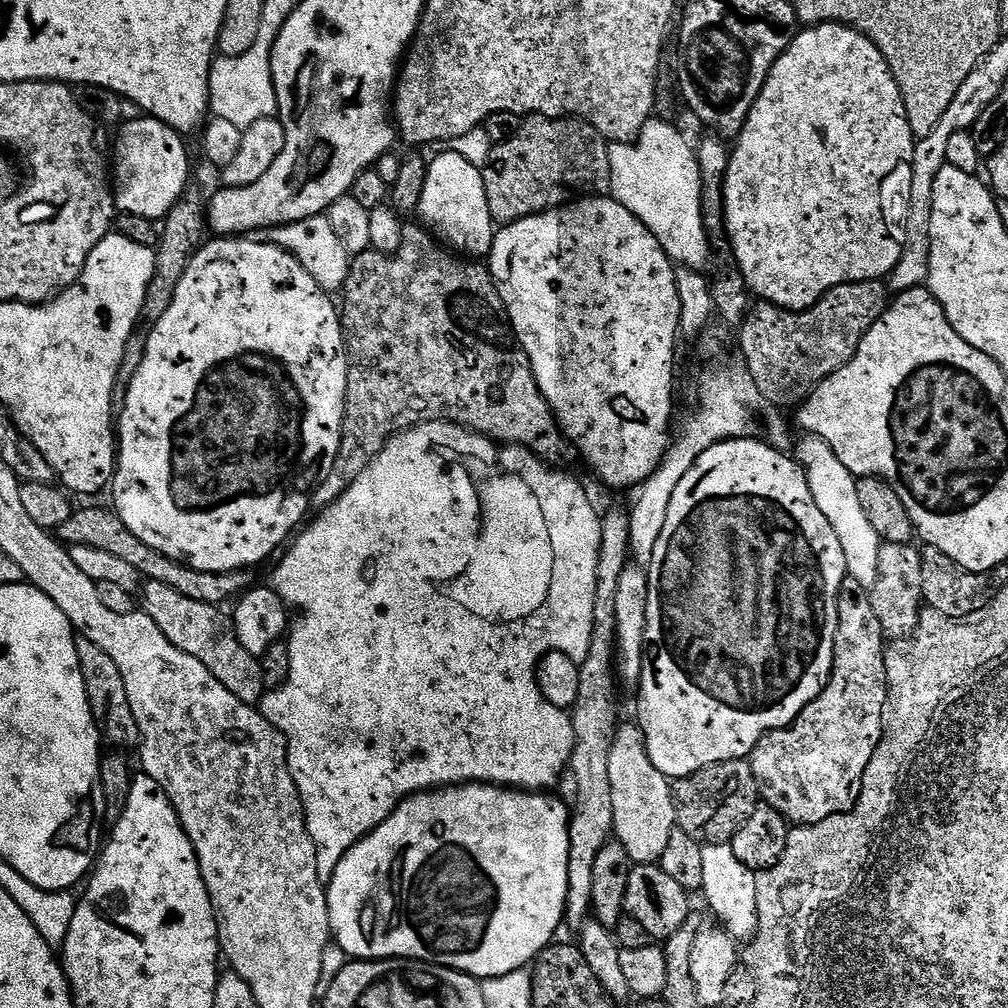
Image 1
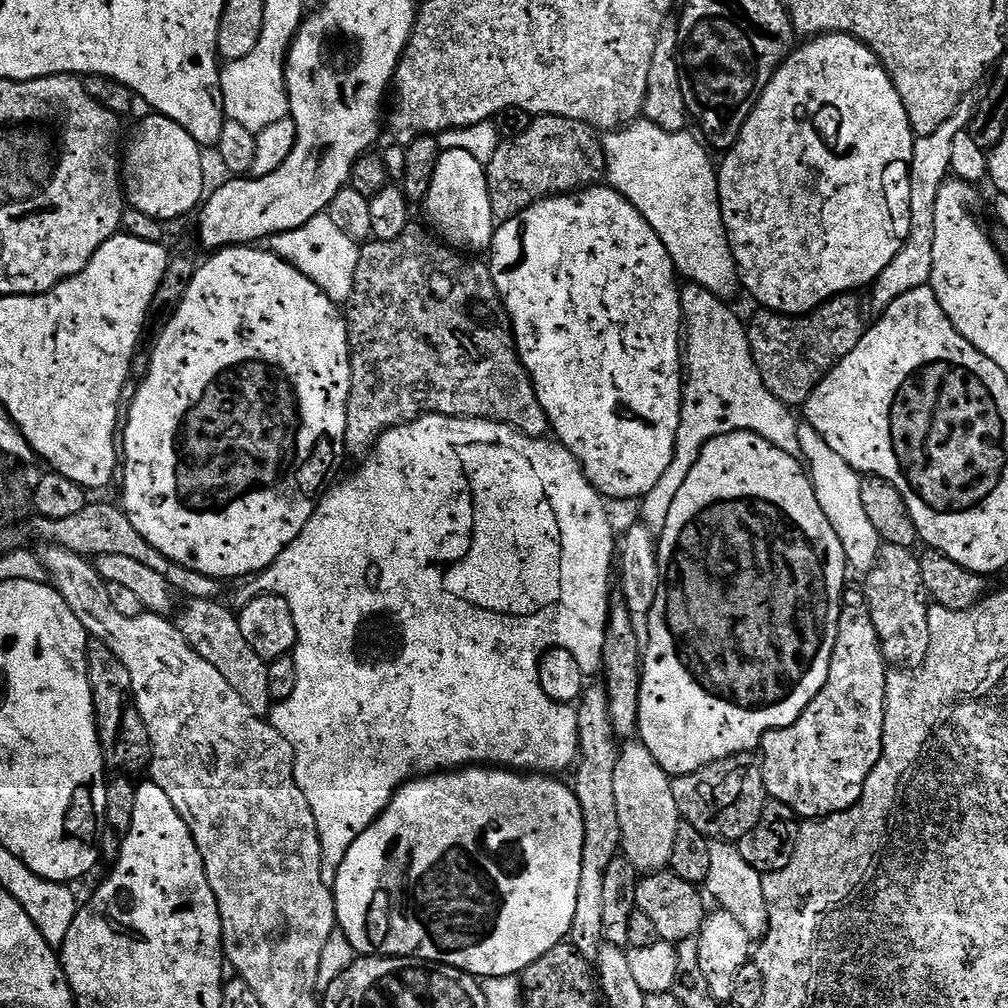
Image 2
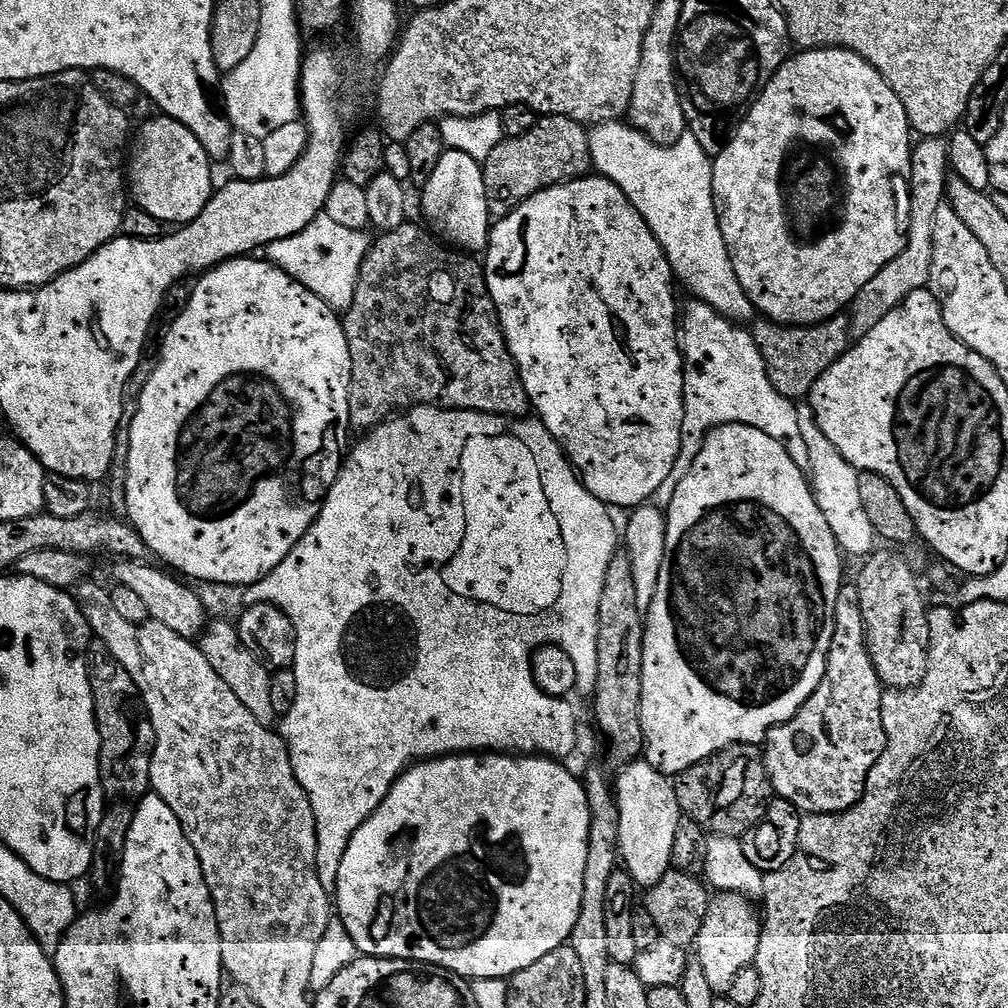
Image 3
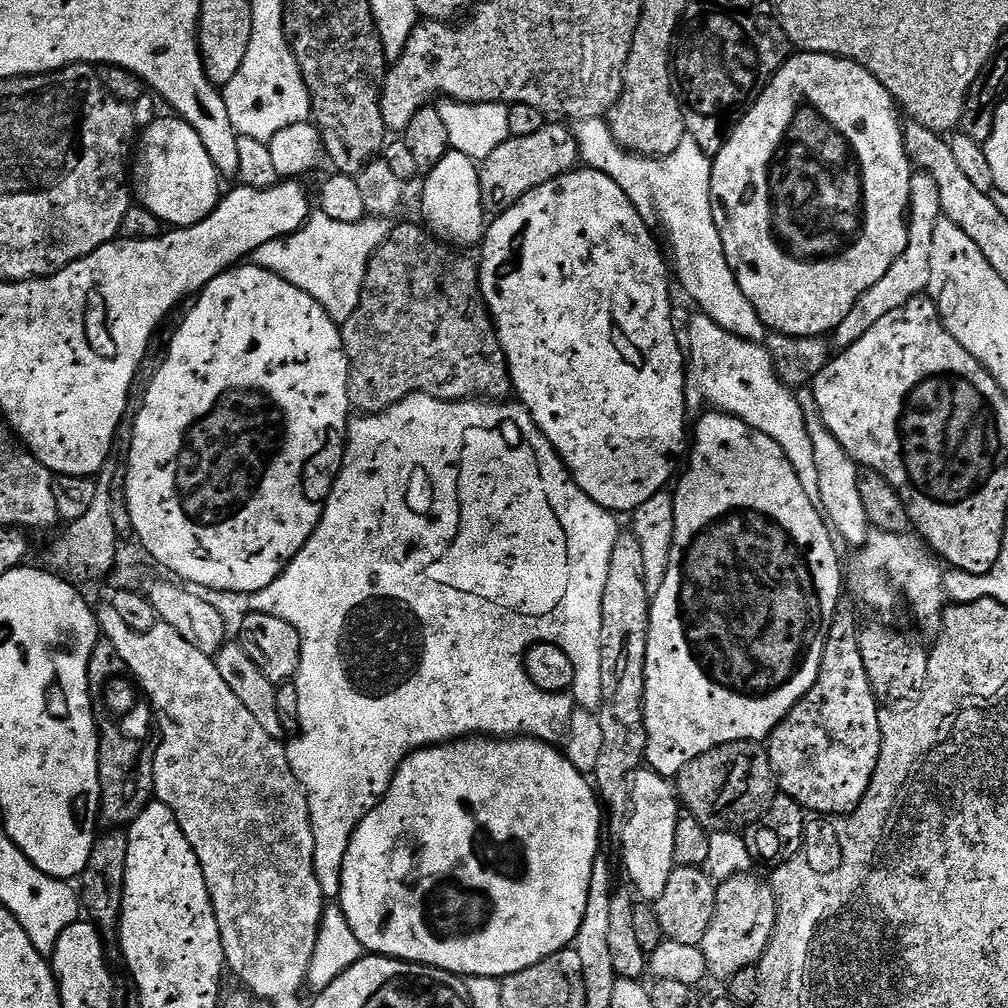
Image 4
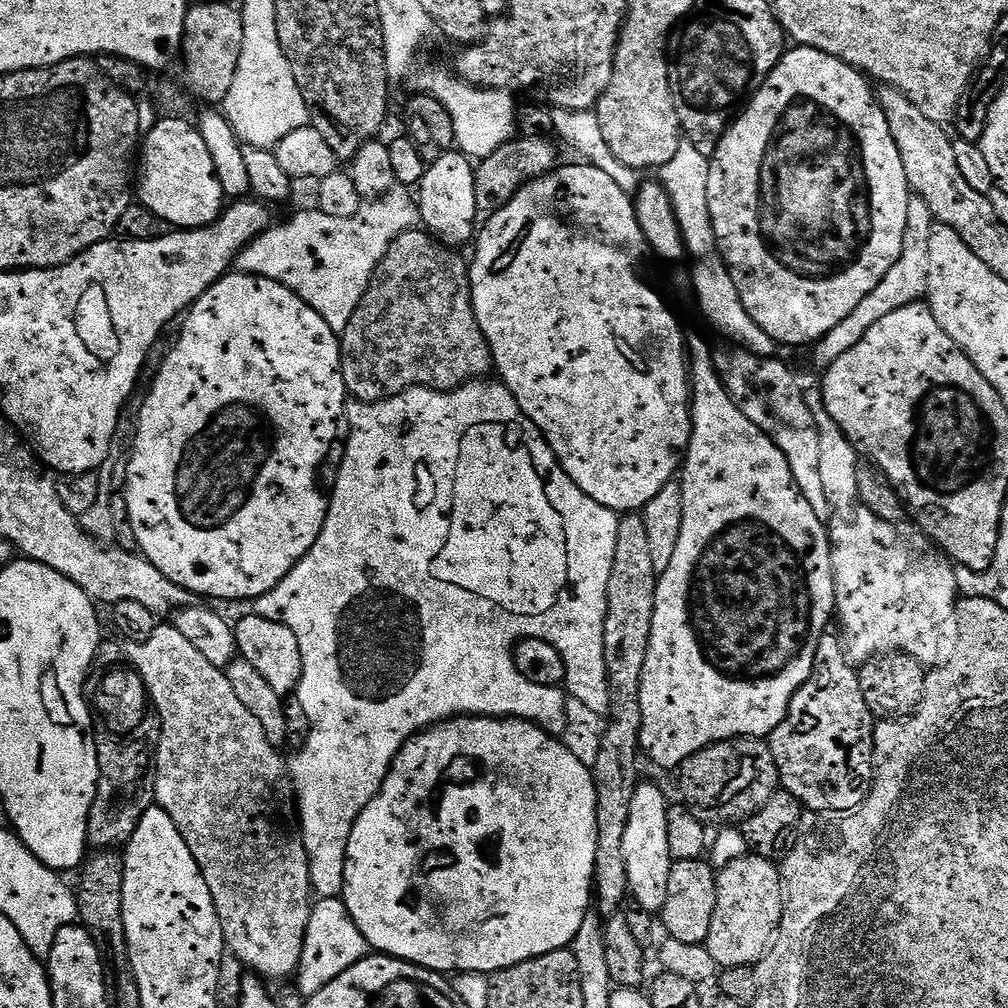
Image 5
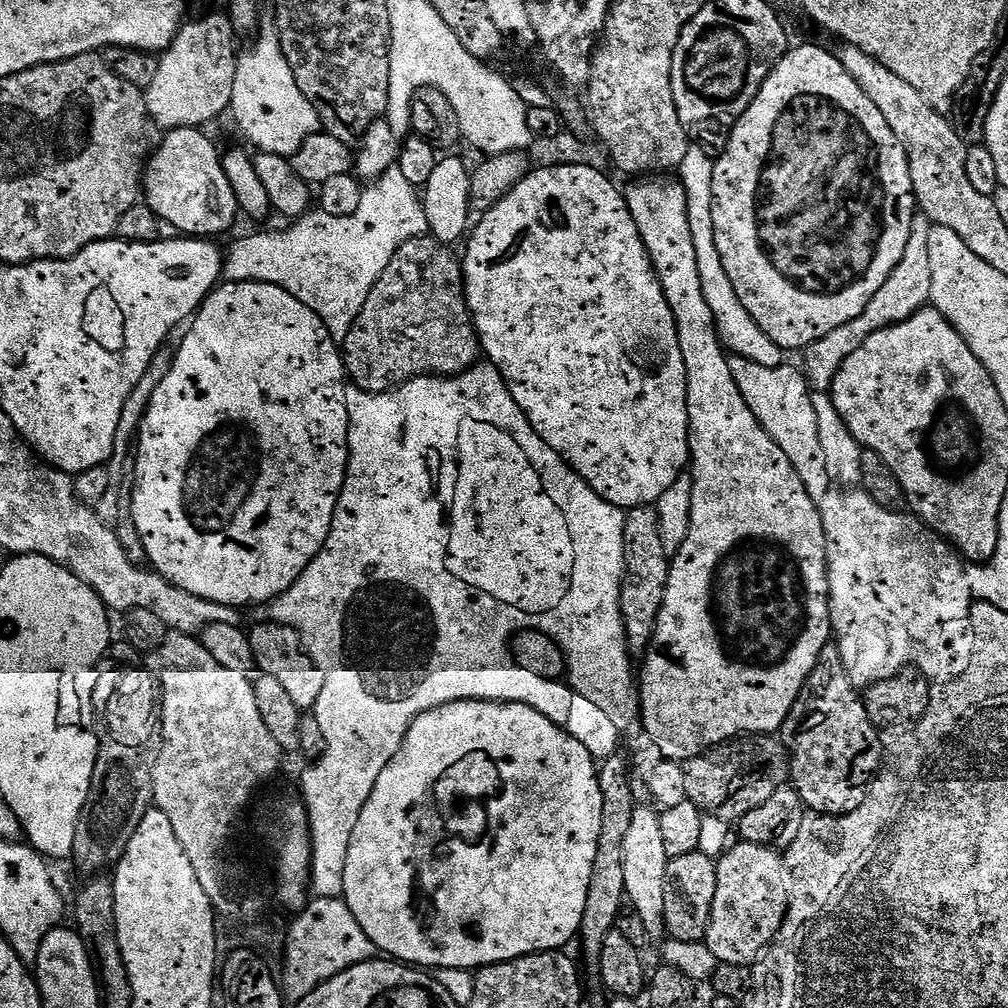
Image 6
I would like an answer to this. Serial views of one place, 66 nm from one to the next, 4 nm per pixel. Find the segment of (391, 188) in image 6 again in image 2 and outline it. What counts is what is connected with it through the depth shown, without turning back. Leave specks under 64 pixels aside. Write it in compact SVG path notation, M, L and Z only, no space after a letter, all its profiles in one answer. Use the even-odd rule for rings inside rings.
M327 214L310 218L310 222L300 228L267 236L262 244L267 251L290 262L298 271L306 274L306 278L317 284L336 305L347 305L354 290L354 270L358 270L361 245L346 238L346 234L342 234L342 230L338 230L338 226L330 222Z

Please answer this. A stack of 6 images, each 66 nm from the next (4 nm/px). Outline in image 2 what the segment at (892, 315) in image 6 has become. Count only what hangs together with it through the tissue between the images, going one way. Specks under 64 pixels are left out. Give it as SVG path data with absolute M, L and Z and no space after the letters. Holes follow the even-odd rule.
M972 98L964 99L934 130L932 136L921 136L916 140L912 151L912 169L910 170L910 230L904 240L902 250L878 274L878 278L870 285L872 292L872 304L877 310L888 308L902 294L910 294L910 290L918 290L925 287L932 279L932 267L934 266L934 205L938 202L938 190L942 190L944 181L949 179L952 167L950 166L950 149L954 147L954 138L968 130L968 124L972 121L972 113L976 111L977 101Z

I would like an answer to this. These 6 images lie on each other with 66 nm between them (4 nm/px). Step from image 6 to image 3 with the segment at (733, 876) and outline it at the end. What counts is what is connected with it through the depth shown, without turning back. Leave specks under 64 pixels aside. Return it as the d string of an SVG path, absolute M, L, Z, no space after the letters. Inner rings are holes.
M722 892L709 899L706 918L694 945L694 960L702 966L702 974L706 974L710 990L714 990L717 997L727 997L738 970L755 965L762 920L750 907L745 897L732 892Z

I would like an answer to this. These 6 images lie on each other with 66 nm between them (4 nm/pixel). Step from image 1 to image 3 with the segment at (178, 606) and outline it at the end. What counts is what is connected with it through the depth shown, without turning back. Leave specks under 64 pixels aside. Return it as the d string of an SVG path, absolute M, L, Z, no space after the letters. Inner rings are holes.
M213 619L199 637L198 647L206 662L214 666L214 674L218 674L218 678L222 678L222 682L226 682L230 690L234 690L238 702L242 702L242 706L246 706L246 710L250 710L250 714L254 714L258 722L269 726L275 725L275 720L277 723L278 714L270 699L272 672L258 658L254 658L250 650L246 650L240 629L233 621Z

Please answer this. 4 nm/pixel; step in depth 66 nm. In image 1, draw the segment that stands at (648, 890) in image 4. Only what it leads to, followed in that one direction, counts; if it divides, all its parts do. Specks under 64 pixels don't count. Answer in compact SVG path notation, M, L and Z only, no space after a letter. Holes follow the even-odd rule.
M621 723L616 730L614 750L611 751L611 782L614 790L614 836L626 846L626 854L630 854L633 865L655 864L661 858L670 843L670 834L677 828L676 799L672 796L673 785L669 777L662 775L654 764L646 738L642 734L639 723Z

